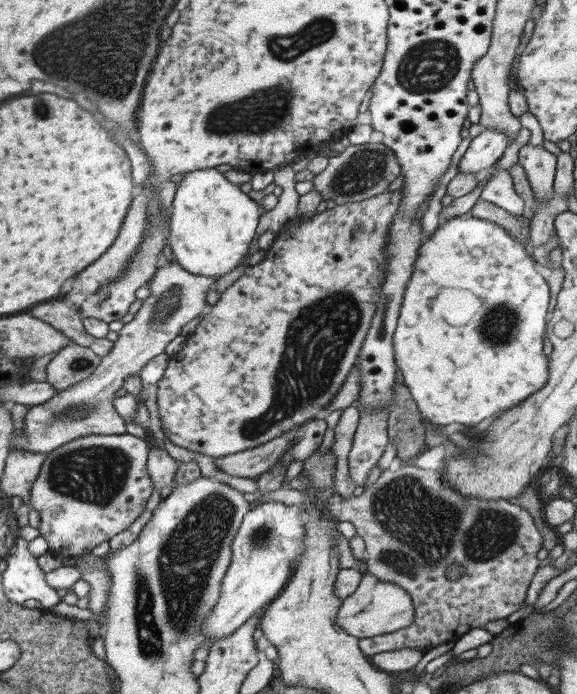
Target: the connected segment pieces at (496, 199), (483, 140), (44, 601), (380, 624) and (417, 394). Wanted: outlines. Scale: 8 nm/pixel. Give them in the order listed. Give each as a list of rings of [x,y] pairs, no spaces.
[[[496,171],[496,174],[482,189],[480,199],[496,204],[514,217],[522,217],[524,201],[514,190],[514,183],[508,171]]]
[[[484,130],[470,142],[458,164],[459,172],[483,175],[502,157],[509,144],[509,136],[503,130]]]
[[[18,537],[4,559],[7,568],[3,572],[3,589],[10,601],[39,600],[44,610],[62,601],[56,589],[48,586],[46,572],[39,567],[37,558],[30,553],[28,541]]]
[[[358,566],[362,579],[354,593],[346,597],[340,605],[337,623],[352,636],[360,640],[385,635],[406,628],[414,618],[414,607],[410,595],[401,586],[393,582],[378,580],[367,572],[363,566]]]
[[[469,215],[456,216],[448,222],[441,223],[436,232],[421,244],[420,253],[417,255],[412,270],[412,277],[403,294],[403,303],[394,332],[393,344],[395,361],[402,372],[404,384],[411,392],[424,419],[438,425],[460,422],[466,426],[476,426],[482,420],[490,418],[492,414],[500,416],[508,409],[520,404],[524,399],[527,399],[527,396],[532,395],[533,392],[542,388],[544,383],[547,383],[548,359],[544,354],[544,338],[547,337],[546,317],[550,315],[548,312],[550,289],[544,276],[536,272],[535,260],[530,257],[526,247],[518,240],[514,240],[504,228],[500,228],[494,222],[480,220]]]

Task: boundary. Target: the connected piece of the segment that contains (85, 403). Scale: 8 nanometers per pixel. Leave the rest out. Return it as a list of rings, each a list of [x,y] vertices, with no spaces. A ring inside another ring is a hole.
[[[163,260],[154,278],[147,282],[150,295],[143,300],[133,321],[124,324],[110,354],[101,359],[88,378],[59,391],[46,403],[28,407],[24,418],[26,435],[14,437],[16,432],[13,432],[9,450],[49,453],[81,436],[126,434],[126,422],[113,405],[113,400],[118,398],[116,391],[129,383],[132,375],[139,375],[141,368],[154,356],[165,352],[168,344],[180,335],[182,326],[208,308],[206,296],[211,288],[215,288],[216,281],[216,278],[186,272],[176,260]]]

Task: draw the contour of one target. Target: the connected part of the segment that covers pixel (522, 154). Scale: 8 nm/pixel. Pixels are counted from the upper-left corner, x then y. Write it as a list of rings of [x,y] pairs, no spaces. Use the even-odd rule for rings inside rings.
[[[528,143],[519,150],[519,164],[524,168],[536,197],[550,199],[550,194],[553,192],[557,156],[544,147]]]

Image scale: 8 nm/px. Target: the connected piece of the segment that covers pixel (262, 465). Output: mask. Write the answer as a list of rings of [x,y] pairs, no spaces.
[[[299,429],[286,431],[260,446],[235,452],[215,459],[218,470],[236,478],[254,479],[278,464],[283,452],[286,452],[295,439],[295,432]]]

